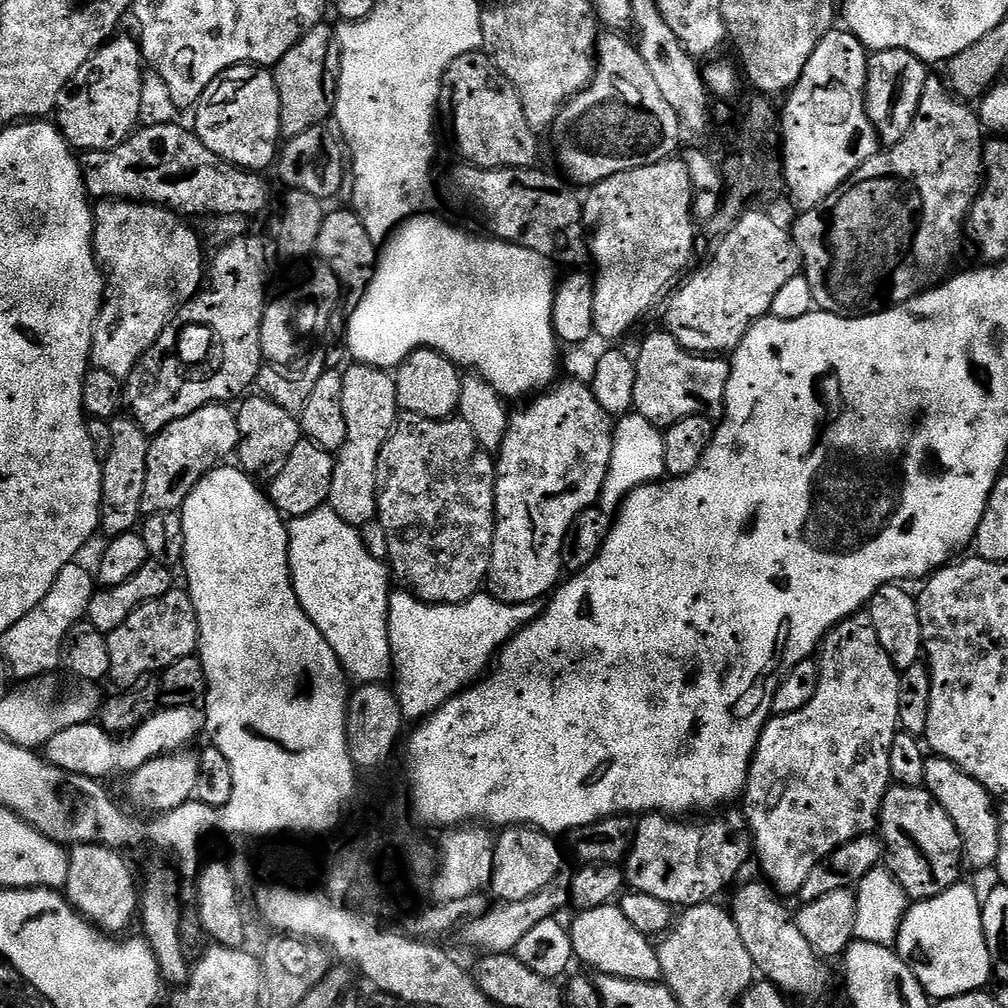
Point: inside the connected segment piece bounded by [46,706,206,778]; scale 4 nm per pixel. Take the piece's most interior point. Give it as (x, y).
(87, 749)

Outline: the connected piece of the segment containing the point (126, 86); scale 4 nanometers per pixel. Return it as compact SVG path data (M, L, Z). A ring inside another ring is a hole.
M119 36L103 44L82 66L82 70L74 74L74 78L56 99L54 123L69 145L81 153L116 148L122 142L126 142L126 138L132 135L141 123L140 107L144 104L145 69L142 67L140 46L133 37L131 40L128 36Z

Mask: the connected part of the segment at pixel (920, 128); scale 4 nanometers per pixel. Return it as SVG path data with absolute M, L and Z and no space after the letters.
M936 74L929 75L926 86L922 90L922 98L918 102L918 110L906 138L902 142L885 147L854 170L850 178L834 194L830 194L818 206L809 208L799 213L796 225L791 225L792 238L796 242L796 248L800 251L803 275L808 277L810 286L816 295L816 308L833 312L835 316L872 316L876 312L885 312L888 308L894 308L897 304L905 304L922 293L928 292L937 284L943 284L949 279L953 271L952 263L960 252L960 247L966 244L966 225L968 215L972 212L972 204L980 195L982 177L984 174L984 146L986 132L980 122L977 109L971 103L965 102L952 95L951 88Z

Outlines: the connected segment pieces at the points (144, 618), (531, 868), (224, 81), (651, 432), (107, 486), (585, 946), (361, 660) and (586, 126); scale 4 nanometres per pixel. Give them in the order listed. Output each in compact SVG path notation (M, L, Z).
M184 590L162 594L162 598L154 598L154 602L146 602L134 610L134 614L130 614L130 618L126 618L118 630L107 633L107 638L111 683L127 686L138 682L143 676L159 674L166 666L178 662L178 658L186 658L199 649L200 627L194 602Z
M508 826L503 829L504 836L495 837L494 870L490 892L497 896L497 901L505 904L522 902L536 896L542 890L557 883L556 874L564 862L565 853L555 844L547 832L531 826Z
M239 64L216 76L194 106L196 137L214 154L237 168L271 169L282 144L280 99L275 75L258 64Z
M638 414L619 417L615 421L616 441L610 454L610 470L606 470L606 482L602 486L602 494L598 507L608 516L615 517L625 498L634 490L647 484L657 483L665 475L664 432Z
M117 418L111 421L110 454L102 462L104 473L99 531L105 532L105 537L121 536L133 531L141 523L142 489L146 487L146 458L149 443L149 433L137 426L135 420Z
M615 903L580 912L577 917L577 920L570 924L570 948L576 951L576 956L582 963L593 968L593 973L627 980L656 982L661 979L660 963L653 941L634 930L634 925Z
M327 506L314 510L310 514L291 517L291 519L287 521L287 525L288 565L290 566L290 574L292 575L294 594L298 594L298 602L302 606L302 610L306 610L310 622L314 622L314 626L318 626L322 638L326 638L330 650L334 650L334 654L338 658L341 668L344 669L345 673L347 673L353 681L356 679L356 682L360 684L378 684L387 681L387 676L389 679L394 672L392 666L392 651L390 650L390 638L388 637L388 597L390 595L388 580L390 584L390 569L387 563L378 558L374 558L374 554L370 554L366 542L362 542L359 528L350 526L350 522L342 522L342 518L338 518L338 514L334 514L334 510Z
M620 30L601 31L596 42L596 72L591 82L560 109L552 123L550 137L556 160L573 185L598 186L614 174L677 155L682 133L678 114L662 98L639 47L624 36L627 35Z

